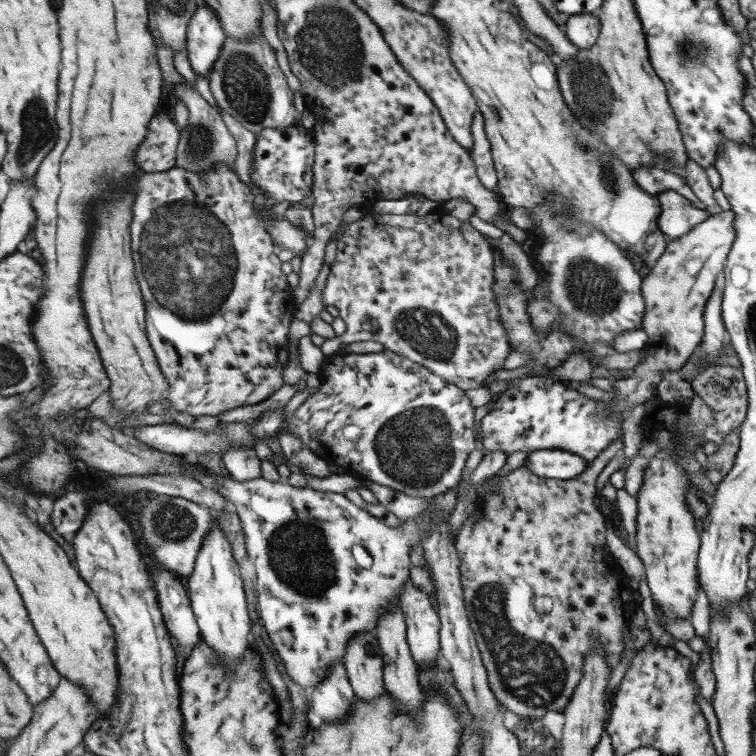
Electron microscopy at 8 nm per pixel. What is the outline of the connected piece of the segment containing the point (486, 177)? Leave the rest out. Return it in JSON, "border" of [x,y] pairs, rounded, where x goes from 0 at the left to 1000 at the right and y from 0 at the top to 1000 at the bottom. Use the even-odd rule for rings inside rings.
{"border":[[[635,147],[627,149],[623,172],[627,192],[622,204],[628,214],[630,230],[643,250],[656,253],[659,234],[649,205],[651,196],[642,176],[639,151]]]}

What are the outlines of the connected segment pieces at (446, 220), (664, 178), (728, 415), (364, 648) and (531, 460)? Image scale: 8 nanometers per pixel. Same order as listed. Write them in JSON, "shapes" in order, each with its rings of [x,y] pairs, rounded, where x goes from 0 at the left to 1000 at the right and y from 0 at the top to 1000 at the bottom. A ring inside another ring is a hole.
{"shapes":[[[[586,276],[558,286],[492,280],[463,295],[447,315],[444,343],[423,393],[429,403],[444,406],[447,418],[458,427],[455,455],[479,450],[503,452],[511,463],[562,484],[611,516],[635,513],[647,504],[648,495],[667,487],[667,476],[677,466],[651,385],[652,331],[619,291],[597,288]]],[[[847,218],[835,230],[844,242],[844,246],[860,257],[868,259],[870,255],[881,251],[897,253],[907,263],[913,265],[915,271],[934,278],[934,270],[922,259],[918,259],[915,250],[907,243],[906,237],[889,230],[886,226],[874,224],[872,220],[857,221],[857,218]]],[[[939,483],[914,503],[918,519],[939,538],[944,562],[959,578],[970,567],[979,569],[988,545],[988,508],[983,492],[968,484]]],[[[476,835],[458,851],[455,880],[470,923],[479,927],[500,925],[509,914],[507,905],[508,872],[497,835]]],[[[709,595],[696,610],[693,616],[710,630],[738,635],[762,632],[778,616],[775,607],[749,595]]]]}

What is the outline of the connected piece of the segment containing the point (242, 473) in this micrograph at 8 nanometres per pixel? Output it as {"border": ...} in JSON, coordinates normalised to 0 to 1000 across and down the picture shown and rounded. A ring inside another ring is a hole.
{"border":[[[308,593],[295,598],[294,607],[303,628],[312,636],[323,638],[345,631],[349,615],[335,593]]]}

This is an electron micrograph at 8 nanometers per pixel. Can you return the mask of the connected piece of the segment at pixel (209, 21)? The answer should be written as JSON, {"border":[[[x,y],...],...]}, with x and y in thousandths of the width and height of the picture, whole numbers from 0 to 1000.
{"border":[[[275,5],[261,8],[246,52],[249,78],[258,97],[278,103],[280,86],[286,83],[299,49],[286,15]]]}

